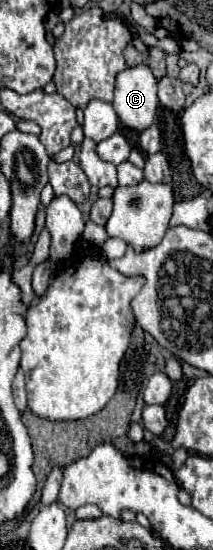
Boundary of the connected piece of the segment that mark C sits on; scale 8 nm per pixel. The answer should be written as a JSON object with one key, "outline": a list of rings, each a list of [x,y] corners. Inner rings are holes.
{"outline":[[[147,64],[117,74],[113,108],[127,128],[143,132],[151,126],[157,110],[157,80]]]}

